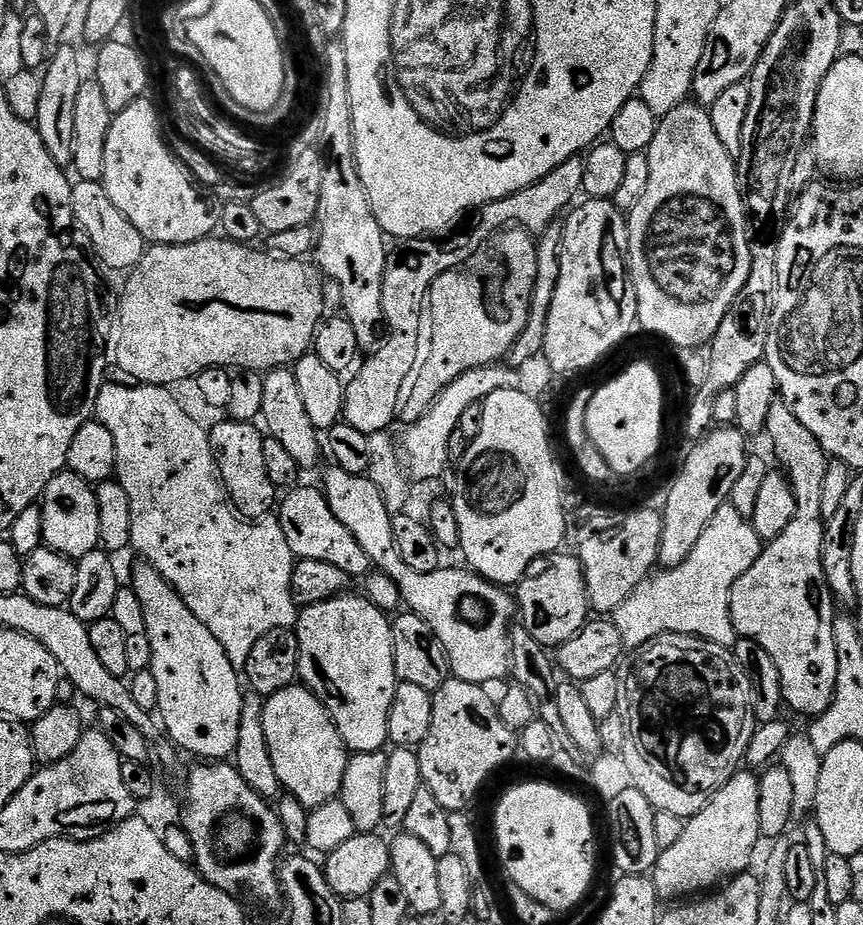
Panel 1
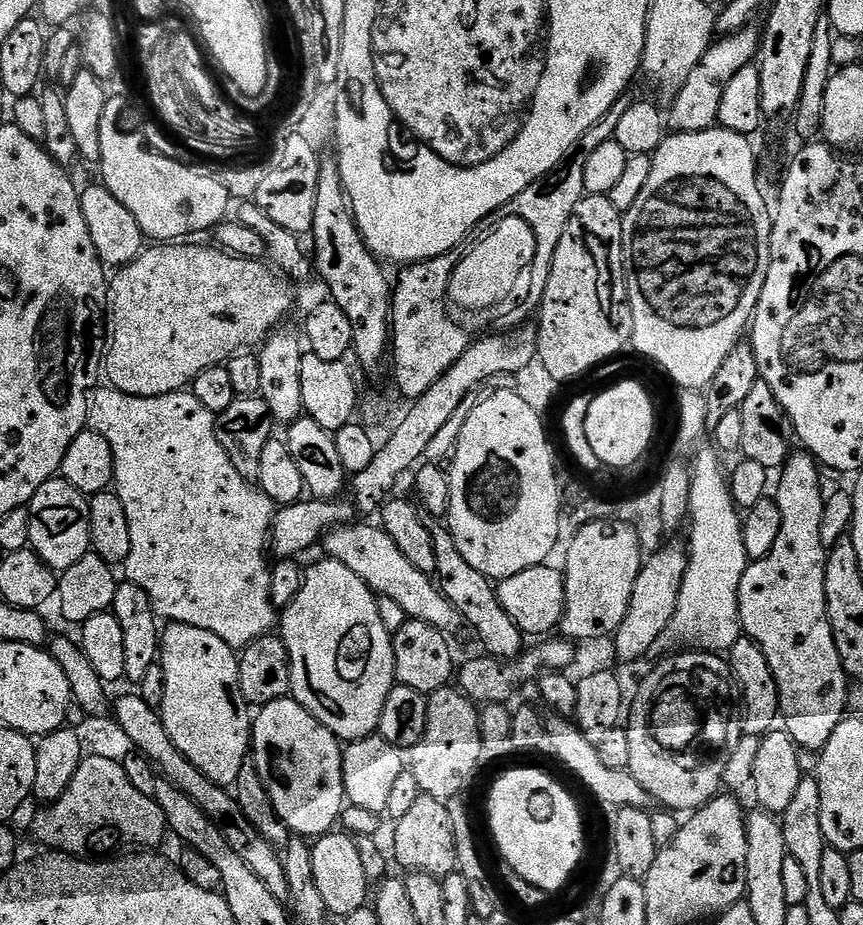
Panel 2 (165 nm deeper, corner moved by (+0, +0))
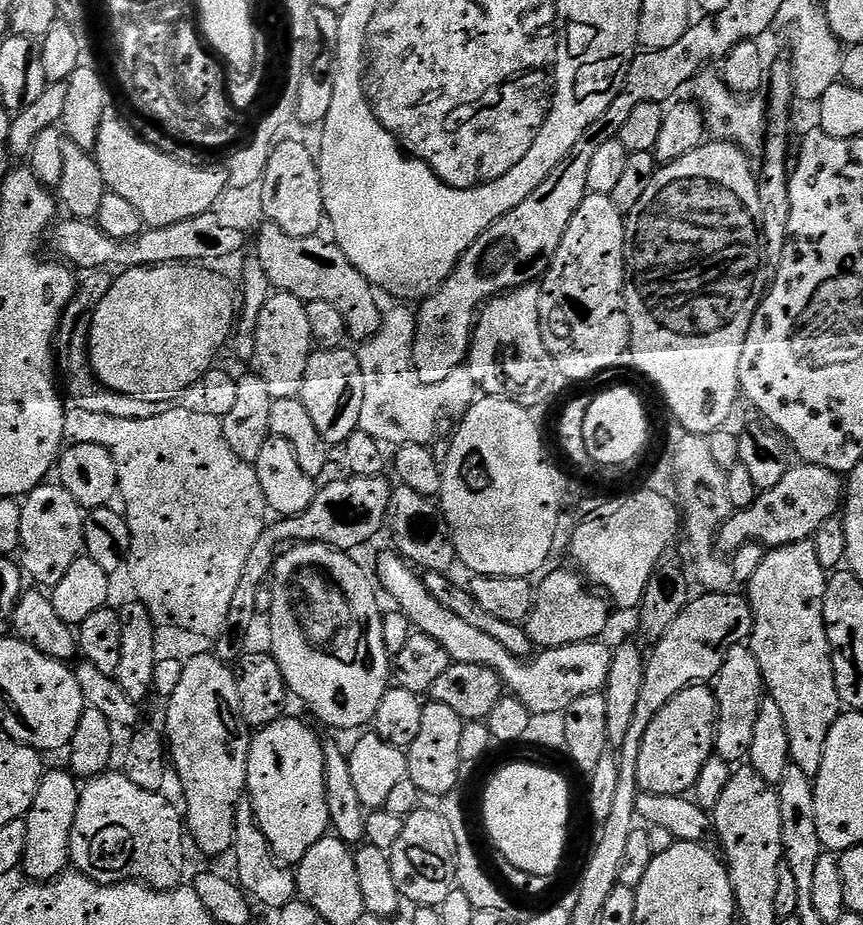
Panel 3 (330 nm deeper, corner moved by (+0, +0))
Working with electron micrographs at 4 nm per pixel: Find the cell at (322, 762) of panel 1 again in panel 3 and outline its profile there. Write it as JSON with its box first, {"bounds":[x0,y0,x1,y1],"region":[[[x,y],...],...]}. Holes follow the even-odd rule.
{"bounds":[246,719,330,866],"region":[[[288,719],[275,720],[253,735],[246,792],[274,854],[281,862],[295,866],[314,842],[329,835],[330,821],[326,806],[324,744],[310,725]]]}

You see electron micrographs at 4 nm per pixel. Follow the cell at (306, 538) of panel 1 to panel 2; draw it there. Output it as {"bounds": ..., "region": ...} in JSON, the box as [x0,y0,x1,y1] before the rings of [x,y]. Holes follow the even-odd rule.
{"bounds":[322,523,464,634],"region":[[[360,523],[342,524],[331,529],[322,541],[322,548],[328,551],[325,553],[331,559],[342,562],[342,566],[354,570],[354,574],[358,574],[358,578],[362,578],[362,582],[366,582],[366,586],[371,588],[377,597],[394,598],[394,602],[402,606],[405,617],[430,622],[430,626],[445,634],[453,634],[452,632],[458,631],[459,628],[463,629],[464,620],[434,583],[433,577],[410,563],[402,550],[394,546],[394,538],[390,538],[390,534],[386,534],[383,527],[375,523]]]}

